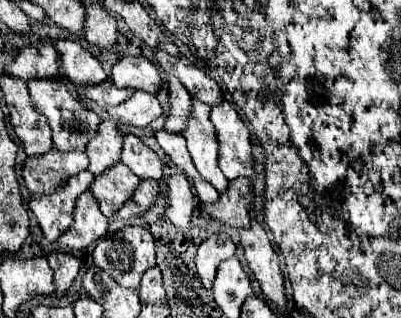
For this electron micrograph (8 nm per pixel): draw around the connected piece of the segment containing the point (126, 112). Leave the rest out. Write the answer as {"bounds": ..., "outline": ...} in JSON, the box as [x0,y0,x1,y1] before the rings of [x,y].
{"bounds":[108,91,164,127],"outline":[[[136,91],[124,103],[108,109],[108,115],[114,121],[120,121],[124,125],[134,125],[134,127],[148,127],[162,113],[164,111],[162,111],[156,95],[150,95],[146,91]]]}

